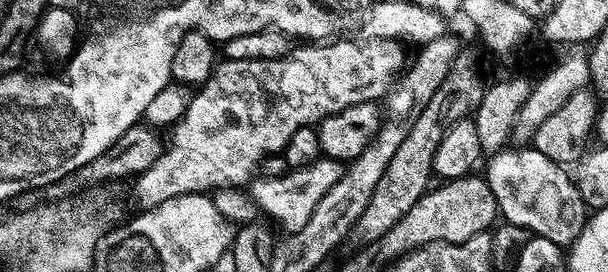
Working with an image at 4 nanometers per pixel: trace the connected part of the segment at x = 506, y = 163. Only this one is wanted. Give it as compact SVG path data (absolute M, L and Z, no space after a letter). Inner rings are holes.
M506 147L490 154L485 170L487 182L499 205L502 220L511 225L520 225L531 235L548 237L555 243L570 247L589 216L589 207L575 186L572 174L557 164L549 155L543 155L534 147L512 149Z

